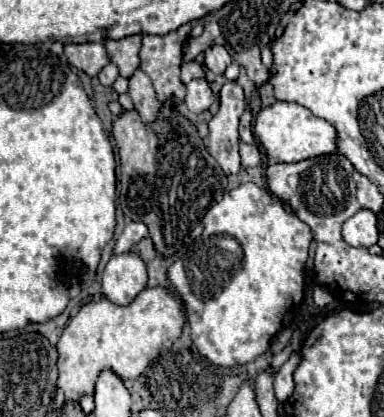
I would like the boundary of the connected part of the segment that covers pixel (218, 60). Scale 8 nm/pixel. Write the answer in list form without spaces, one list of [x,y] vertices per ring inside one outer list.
[[[212,45],[204,51],[204,65],[214,73],[214,75],[222,75],[224,69],[232,63],[228,51],[222,45]]]

